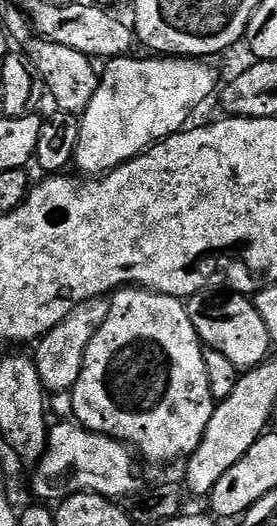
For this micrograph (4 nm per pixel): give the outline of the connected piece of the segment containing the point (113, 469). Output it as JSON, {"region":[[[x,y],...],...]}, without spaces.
{"region":[[[77,422],[58,423],[62,424],[55,423],[50,429],[46,453],[33,469],[34,477],[30,480],[31,490],[42,499],[39,501],[61,502],[81,492],[122,498],[118,496],[130,496],[137,490],[138,480],[134,477],[135,453],[127,445],[111,436],[83,428]]]}

